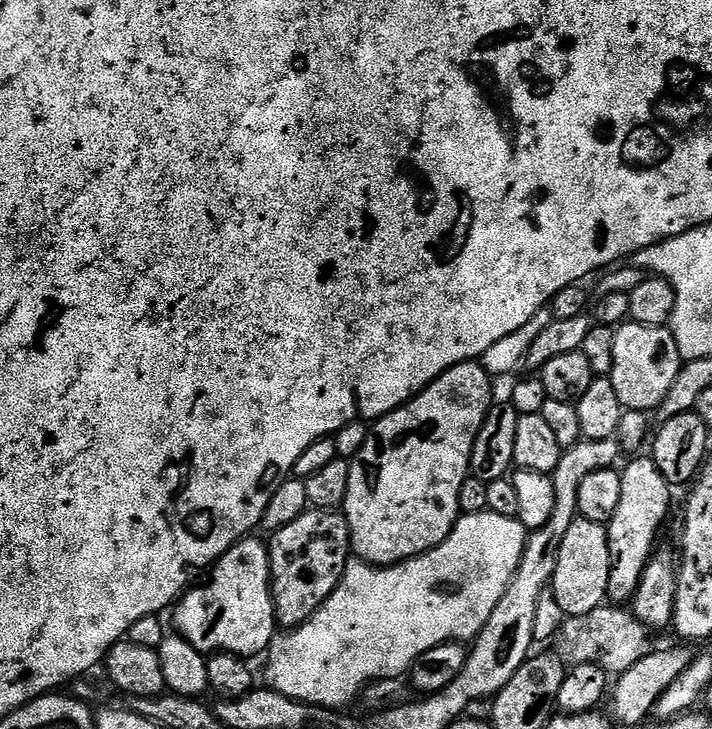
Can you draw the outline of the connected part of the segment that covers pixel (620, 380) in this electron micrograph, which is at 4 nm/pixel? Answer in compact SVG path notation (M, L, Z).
M625 322L616 328L610 379L614 390L618 390L618 402L622 402L625 410L651 413L659 408L666 394L670 394L670 386L674 386L681 367L678 342L671 327Z

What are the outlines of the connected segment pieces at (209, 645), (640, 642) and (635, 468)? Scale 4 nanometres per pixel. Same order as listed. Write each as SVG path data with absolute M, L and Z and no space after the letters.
M245 538L240 540L235 546L223 556L221 560L216 561L210 569L212 581L209 584L197 583L195 586L189 587L187 591L181 595L178 603L175 605L174 613L176 612L176 628L175 631L188 639L199 652L211 654L214 652L233 652L236 656L245 658L253 658L259 654L267 653L268 647L272 644L272 640L278 634L278 625L276 623L276 606L272 597L272 566L270 564L270 554L268 553L269 545L264 544L257 538Z
M605 606L590 610L590 614L567 617L560 636L568 647L567 659L572 664L597 664L609 674L630 670L636 662L653 652L653 633L627 607Z
M640 455L644 456L630 461L620 472L622 498L618 502L618 510L614 510L614 518L606 525L612 555L608 595L616 602L631 601L638 590L638 582L642 582L642 574L646 570L648 559L658 548L656 535L659 534L660 527L663 526L664 519L672 508L673 489L662 474L662 470L658 468L651 455Z

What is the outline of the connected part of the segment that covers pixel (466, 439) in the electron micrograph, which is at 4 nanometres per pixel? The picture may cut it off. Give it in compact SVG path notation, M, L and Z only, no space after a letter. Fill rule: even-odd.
M469 362L467 364L459 364L451 368L449 372L442 373L420 395L412 397L407 404L400 408L395 408L393 412L388 412L385 416L379 417L371 425L368 437L366 438L366 446L362 446L362 450L358 450L358 454L351 457L350 490L346 490L346 498L342 505L342 511L352 531L352 546L355 555L359 559L367 560L369 564L377 566L402 564L405 560L413 560L416 556L426 554L431 548L437 548L449 536L452 532L452 527L454 527L462 515L458 506L458 493L462 490L462 482L470 474L472 451L474 450L476 435L482 430L484 419L488 417L489 410L494 406L492 384L494 384L493 377L488 375L488 371L484 368L483 363Z

